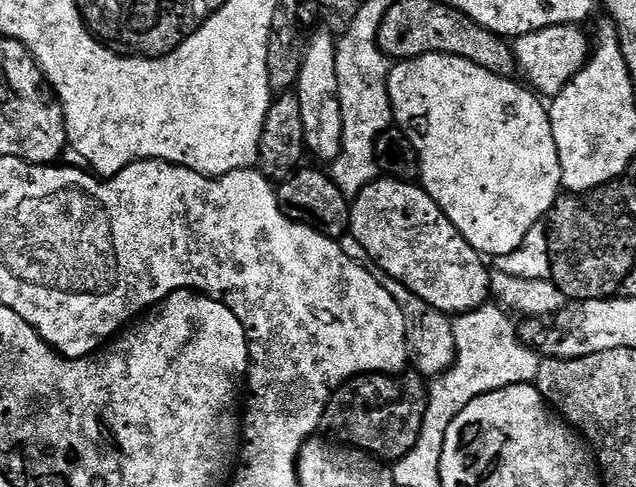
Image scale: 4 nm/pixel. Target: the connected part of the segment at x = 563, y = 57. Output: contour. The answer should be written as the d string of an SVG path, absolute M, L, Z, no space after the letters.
M578 24L549 26L520 36L514 41L513 51L518 71L521 76L523 72L522 79L540 97L554 98L559 96L563 87L586 66L593 51L593 44L592 41L587 41L583 30Z

